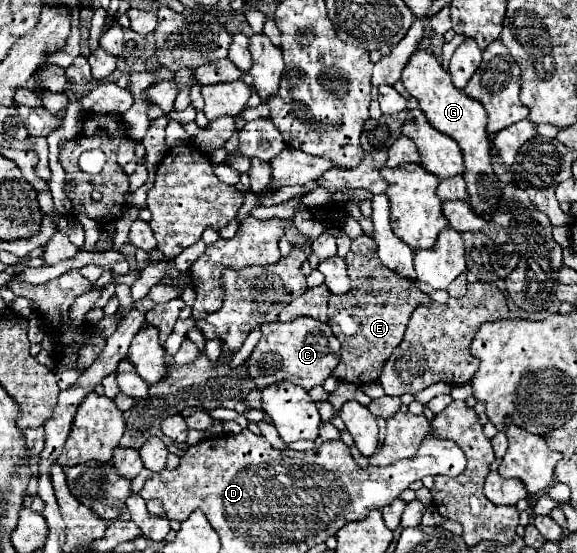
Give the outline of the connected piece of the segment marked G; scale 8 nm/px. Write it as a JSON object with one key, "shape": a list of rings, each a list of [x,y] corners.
{"shape":[[[417,50],[411,56],[411,60],[407,62],[407,66],[403,70],[401,82],[407,88],[407,92],[413,98],[417,98],[419,108],[427,116],[429,124],[435,130],[451,136],[459,144],[459,148],[463,152],[463,162],[465,162],[463,178],[467,182],[469,206],[475,214],[489,218],[491,210],[495,210],[495,202],[499,202],[499,194],[503,194],[503,184],[499,182],[499,178],[493,172],[491,140],[489,140],[489,134],[485,130],[487,114],[485,114],[483,106],[453,86],[451,74],[441,68],[437,58],[429,50]]]}

